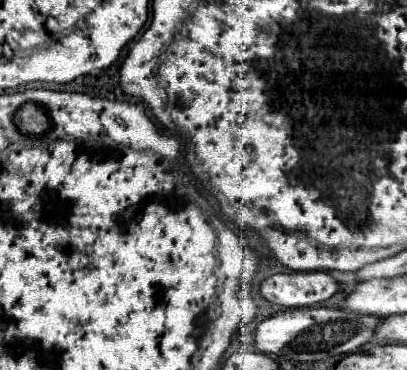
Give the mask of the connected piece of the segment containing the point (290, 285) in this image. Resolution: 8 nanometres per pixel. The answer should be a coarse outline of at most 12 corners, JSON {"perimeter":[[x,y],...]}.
{"perimeter":[[329,271],[263,279],[261,295],[281,307],[331,299],[339,281]]}

